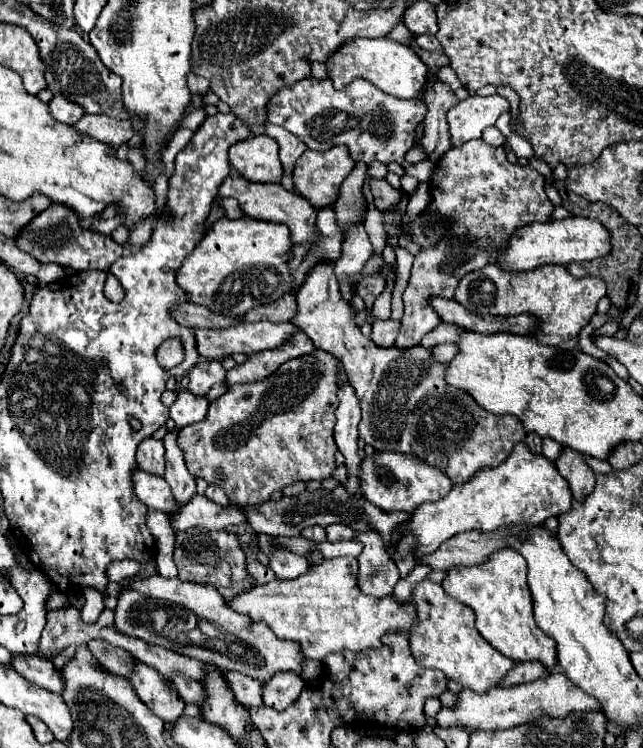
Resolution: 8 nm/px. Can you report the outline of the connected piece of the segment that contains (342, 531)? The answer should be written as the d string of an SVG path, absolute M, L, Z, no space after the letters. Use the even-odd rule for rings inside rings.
M330 524L326 528L328 534L328 542L338 542L338 540L352 540L354 538L354 530L350 530L344 524Z

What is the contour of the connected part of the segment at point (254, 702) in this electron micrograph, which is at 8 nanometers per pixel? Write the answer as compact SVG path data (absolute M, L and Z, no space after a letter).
M226 672L226 682L230 684L234 696L238 702L242 702L246 708L250 706L262 706L262 682L248 678L246 674L240 672Z

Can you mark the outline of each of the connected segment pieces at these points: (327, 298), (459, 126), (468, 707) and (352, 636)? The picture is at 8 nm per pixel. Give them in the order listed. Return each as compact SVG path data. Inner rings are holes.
M320 264L320 266L314 266L314 270L310 270L304 286L300 286L300 290L298 290L296 304L298 304L298 310L296 310L296 316L292 318L292 322L314 342L316 348L334 354L342 362L348 382L354 388L356 398L362 408L362 420L358 424L360 438L366 444L370 444L376 452L390 450L390 452L414 454L420 460L426 460L426 462L438 466L440 470L444 470L446 476L452 478L454 484L464 484L478 470L494 468L494 466L502 464L508 458L508 454L512 452L514 444L518 444L518 442L524 442L530 448L530 452L534 452L534 454L542 452L540 450L542 438L534 432L526 432L522 428L522 424L518 422L518 418L514 418L510 414L490 414L488 410L478 406L478 402L470 394L464 394L464 390L456 390L454 386L446 384L444 374L446 374L448 364L434 362L434 356L430 354L428 348L434 348L436 344L442 344L442 342L458 342L464 328L454 326L454 324L440 324L434 328L434 332L430 332L428 336L422 338L422 342L420 342L422 346L380 348L360 332L360 326L356 324L356 316L350 308L350 304L340 294L340 286L338 286L332 264Z
M500 94L494 96L468 96L448 110L450 134L454 146L462 146L468 140L480 138L486 126L492 126L500 114L510 112L510 102Z
M552 672L540 680L530 684L518 684L510 688L494 688L486 694L478 694L474 690L462 690L454 708L442 708L436 716L440 726L462 726L472 730L508 730L520 724L532 722L538 716L550 718L566 718L572 712L602 712L600 702L590 698L590 694L582 692L574 682L566 678L562 672Z
M324 558L294 580L276 578L236 596L228 604L240 614L250 616L254 622L264 620L278 638L298 642L304 656L318 662L330 652L360 652L380 646L380 638L390 630L410 630L416 618L414 606L410 602L398 604L392 596L386 596L380 602L368 598L356 586L356 574L356 558Z

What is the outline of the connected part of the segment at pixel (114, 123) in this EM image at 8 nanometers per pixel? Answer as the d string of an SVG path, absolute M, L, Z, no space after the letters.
M84 114L84 118L80 118L74 126L78 126L80 132L90 134L96 140L110 144L112 148L118 148L120 144L128 142L136 134L132 120L118 120L110 116Z

